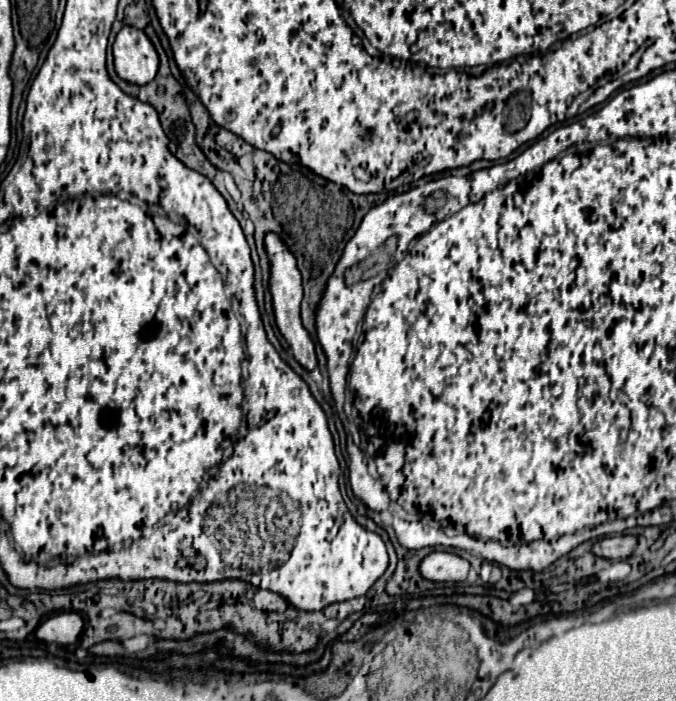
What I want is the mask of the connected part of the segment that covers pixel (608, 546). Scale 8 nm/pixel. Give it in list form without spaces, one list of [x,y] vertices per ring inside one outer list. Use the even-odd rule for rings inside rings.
[[[612,536],[594,542],[592,552],[594,556],[608,558],[608,560],[626,560],[628,556],[632,556],[636,546],[638,546],[636,536]]]

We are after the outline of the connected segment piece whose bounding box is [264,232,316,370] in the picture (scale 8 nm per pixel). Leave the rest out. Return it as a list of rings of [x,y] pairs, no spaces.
[[[266,234],[264,238],[266,252],[270,256],[270,292],[274,300],[274,314],[276,314],[276,324],[282,332],[282,336],[288,340],[294,358],[308,370],[316,368],[316,352],[314,352],[314,342],[308,338],[308,332],[304,330],[300,322],[300,302],[302,302],[302,278],[296,268],[296,258],[294,254],[284,246],[284,242],[276,234]]]

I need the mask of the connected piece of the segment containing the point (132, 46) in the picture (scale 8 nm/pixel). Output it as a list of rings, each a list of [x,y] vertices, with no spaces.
[[[124,26],[114,40],[114,66],[116,74],[130,84],[148,84],[158,72],[158,54],[148,36],[134,28]]]

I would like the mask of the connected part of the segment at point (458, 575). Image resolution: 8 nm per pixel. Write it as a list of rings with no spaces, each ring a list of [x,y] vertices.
[[[432,552],[420,564],[422,576],[432,582],[460,582],[466,580],[468,570],[468,560],[450,552]]]

